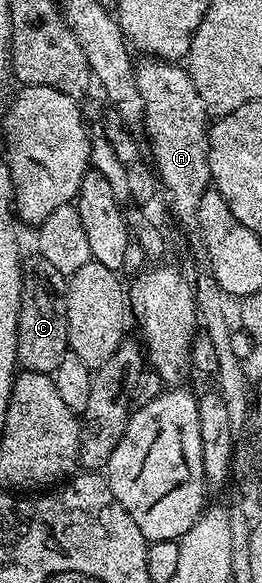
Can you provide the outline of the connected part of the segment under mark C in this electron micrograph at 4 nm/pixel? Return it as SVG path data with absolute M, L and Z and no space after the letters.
M39 255L25 256L24 278L22 279L22 303L18 315L18 347L16 359L21 370L29 373L51 375L70 352L66 335L66 275L58 267L46 263Z

